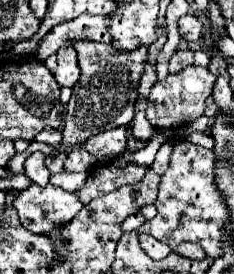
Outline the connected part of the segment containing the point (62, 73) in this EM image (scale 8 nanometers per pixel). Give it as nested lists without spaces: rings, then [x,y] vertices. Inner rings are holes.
[[[58,49],[58,71],[56,71],[56,81],[60,87],[74,87],[74,83],[80,77],[80,67],[76,59],[76,49]]]

